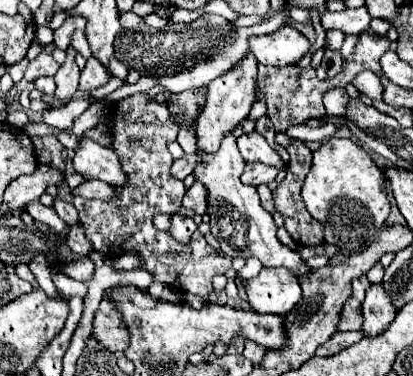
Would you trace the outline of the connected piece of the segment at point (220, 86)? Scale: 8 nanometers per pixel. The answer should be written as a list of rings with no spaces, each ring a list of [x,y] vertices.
[[[247,51],[233,69],[229,69],[227,73],[219,75],[217,79],[213,79],[207,89],[209,89],[209,95],[207,95],[207,103],[199,115],[199,121],[197,121],[197,147],[201,151],[217,151],[219,149],[219,143],[225,135],[225,131],[231,131],[235,129],[237,123],[241,123],[247,115],[249,115],[249,109],[255,101],[255,95],[257,95],[257,89],[255,89],[255,77],[257,77],[257,61],[255,61],[255,55],[251,51]]]

